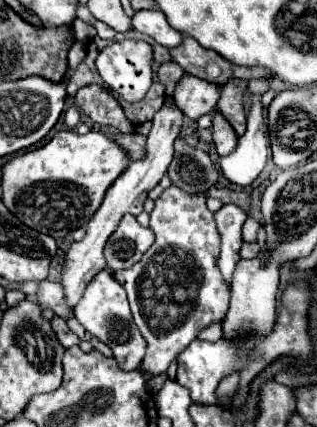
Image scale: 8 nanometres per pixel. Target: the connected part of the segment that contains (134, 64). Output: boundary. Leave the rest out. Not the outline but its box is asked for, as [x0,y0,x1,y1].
[97,39,153,101]

